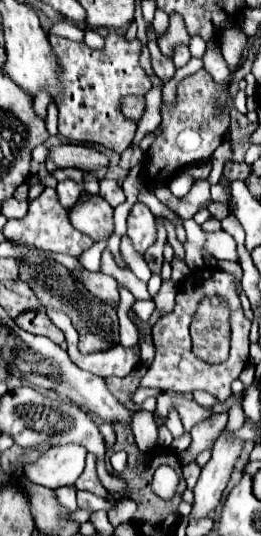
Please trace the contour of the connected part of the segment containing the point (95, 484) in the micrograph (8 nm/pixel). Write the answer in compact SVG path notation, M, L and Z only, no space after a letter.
M87 454L87 466L85 466L85 472L79 476L79 480L75 482L77 488L81 490L91 490L93 494L101 496L101 498L107 498L107 490L103 488L99 476L97 476L97 456L95 454Z

